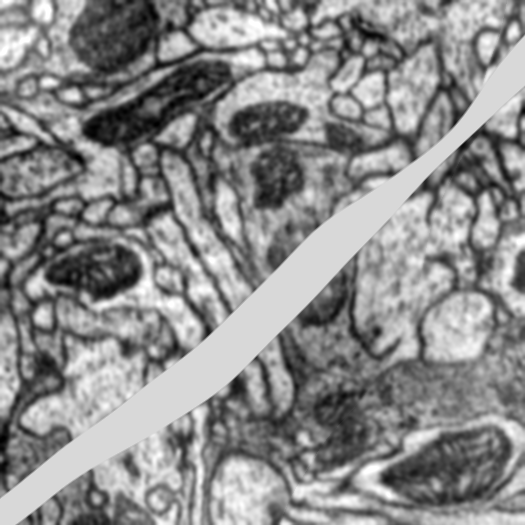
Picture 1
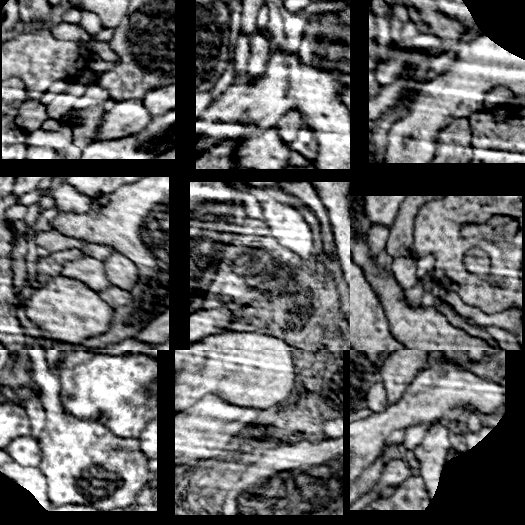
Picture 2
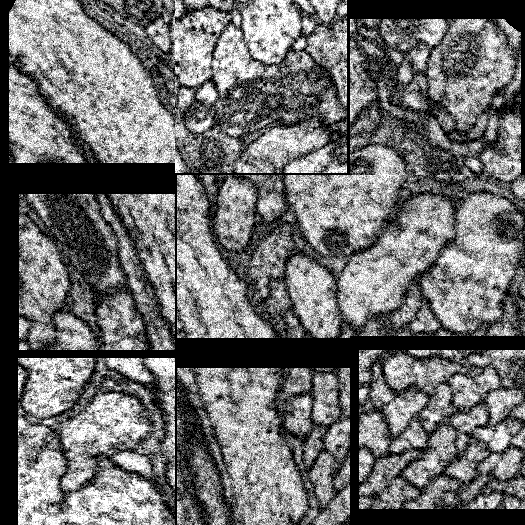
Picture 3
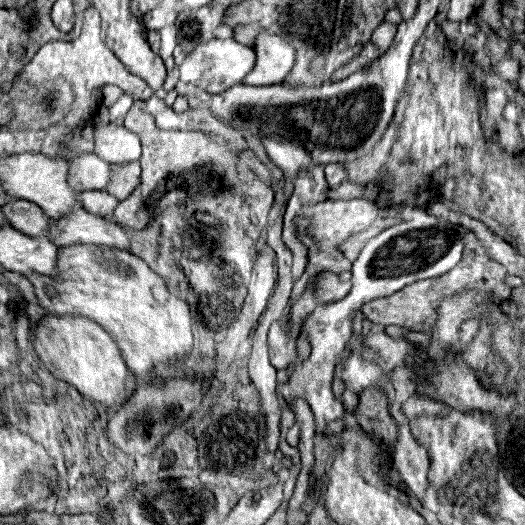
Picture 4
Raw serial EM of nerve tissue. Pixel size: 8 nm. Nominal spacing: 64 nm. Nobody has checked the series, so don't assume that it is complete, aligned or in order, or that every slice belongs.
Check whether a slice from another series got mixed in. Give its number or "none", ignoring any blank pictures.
3

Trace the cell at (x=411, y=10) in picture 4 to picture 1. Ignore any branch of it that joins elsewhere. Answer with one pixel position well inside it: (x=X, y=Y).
(x=27, y=88)

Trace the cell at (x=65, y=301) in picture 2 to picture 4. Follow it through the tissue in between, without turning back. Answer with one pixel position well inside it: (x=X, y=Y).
(x=27, y=177)

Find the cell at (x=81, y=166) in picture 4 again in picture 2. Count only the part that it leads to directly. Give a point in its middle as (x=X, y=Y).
(x=88, y=273)

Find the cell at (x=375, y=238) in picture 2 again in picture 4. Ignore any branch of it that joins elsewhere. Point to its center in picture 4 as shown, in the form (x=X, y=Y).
(x=329, y=291)

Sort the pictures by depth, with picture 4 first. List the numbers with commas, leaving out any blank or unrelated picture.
4, 1, 2

